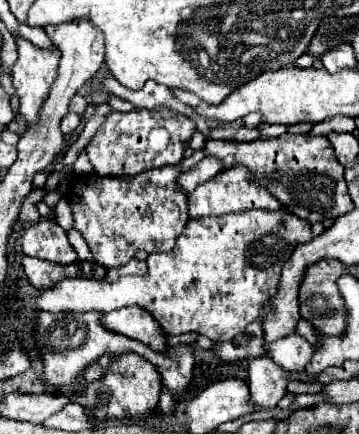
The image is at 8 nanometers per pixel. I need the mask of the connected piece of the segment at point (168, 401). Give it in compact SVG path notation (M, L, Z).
M162 387L162 393L160 393L160 411L162 413L172 413L174 411L174 397L172 397L172 393L166 389L166 387Z

